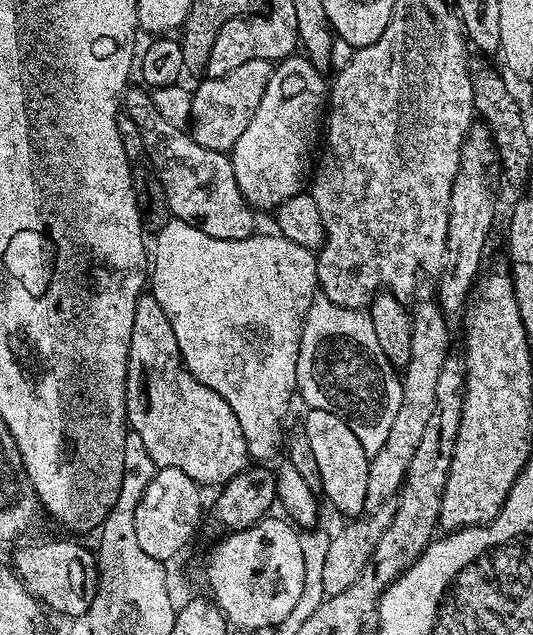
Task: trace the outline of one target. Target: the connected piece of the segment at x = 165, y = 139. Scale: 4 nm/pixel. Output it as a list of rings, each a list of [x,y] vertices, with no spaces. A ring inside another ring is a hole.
[[[131,85],[124,95],[124,112],[135,122],[144,140],[145,161],[164,184],[166,204],[173,217],[192,224],[199,234],[216,240],[240,240],[255,233],[255,211],[244,200],[229,153],[196,144],[183,127],[168,124],[156,109],[153,93]]]

